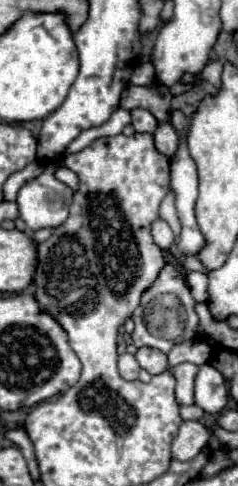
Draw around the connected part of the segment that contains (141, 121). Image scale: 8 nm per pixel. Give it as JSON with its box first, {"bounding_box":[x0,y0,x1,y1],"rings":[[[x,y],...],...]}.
{"bounding_box":[131,108,157,134],"rings":[[[137,108],[131,111],[133,128],[135,132],[149,132],[153,134],[157,128],[157,120],[151,112],[145,109]]]}

